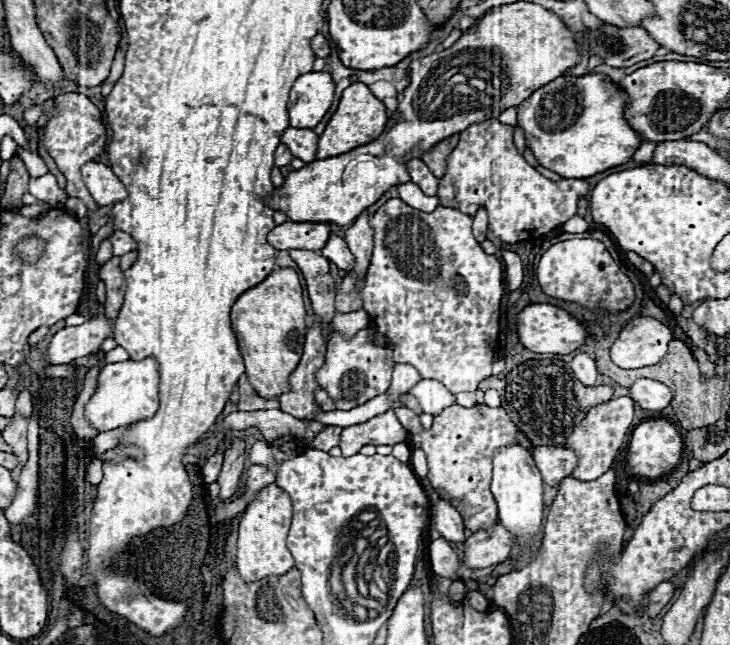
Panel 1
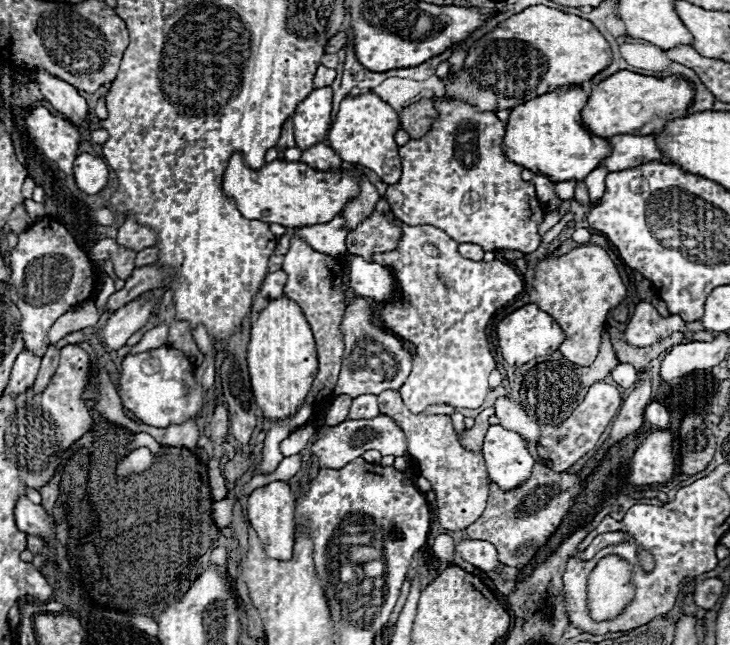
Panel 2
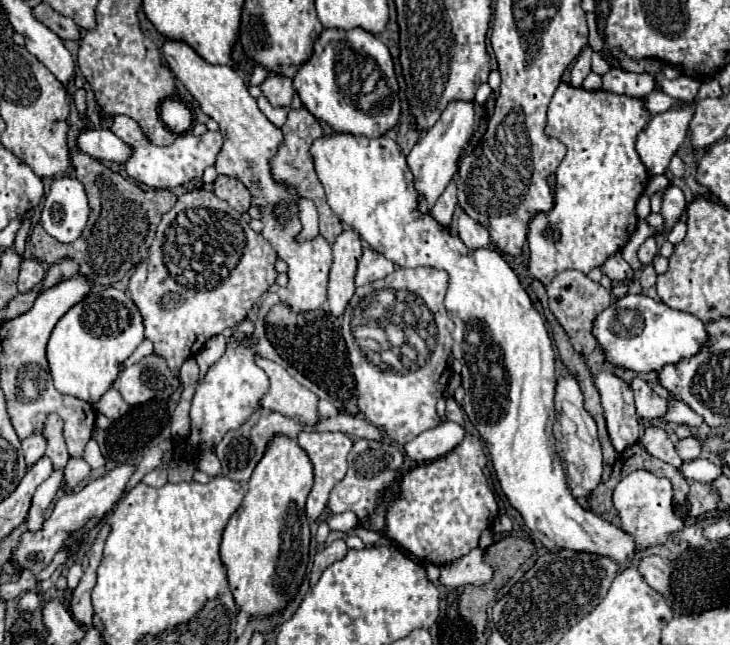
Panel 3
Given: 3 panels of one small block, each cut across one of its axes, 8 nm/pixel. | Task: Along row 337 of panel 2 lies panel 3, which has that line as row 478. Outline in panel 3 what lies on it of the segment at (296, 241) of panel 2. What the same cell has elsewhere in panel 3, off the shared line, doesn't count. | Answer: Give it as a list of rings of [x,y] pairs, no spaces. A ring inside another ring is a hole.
[[[302,432],[296,440],[298,440],[300,448],[308,454],[308,458],[314,466],[314,486],[306,500],[306,514],[308,514],[308,518],[316,520],[328,504],[328,494],[330,494],[332,486],[346,476],[346,470],[348,470],[346,456],[352,448],[352,440],[342,432]]]

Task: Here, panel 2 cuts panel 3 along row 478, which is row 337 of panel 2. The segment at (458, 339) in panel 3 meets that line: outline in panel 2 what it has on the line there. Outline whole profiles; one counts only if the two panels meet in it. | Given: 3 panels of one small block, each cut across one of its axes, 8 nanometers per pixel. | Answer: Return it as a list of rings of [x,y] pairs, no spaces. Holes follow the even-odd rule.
[[[526,304],[526,306],[518,308],[516,312],[508,314],[498,324],[498,346],[500,346],[502,354],[504,354],[504,360],[510,366],[522,366],[526,362],[530,362],[532,358],[552,354],[552,352],[556,352],[560,348],[560,344],[564,340],[566,340],[566,334],[562,332],[560,324],[550,314],[540,310],[536,304]]]

